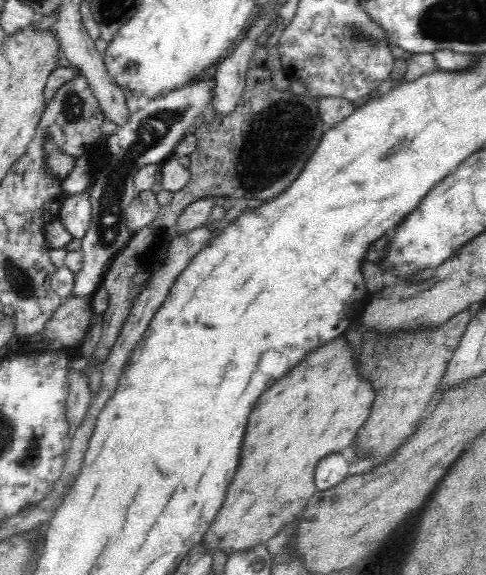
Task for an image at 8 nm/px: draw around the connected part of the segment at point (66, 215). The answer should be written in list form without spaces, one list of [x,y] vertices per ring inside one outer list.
[[[81,192],[70,198],[65,197],[57,219],[64,225],[65,229],[71,234],[72,239],[83,240],[87,233],[91,221],[91,202],[90,194]]]

